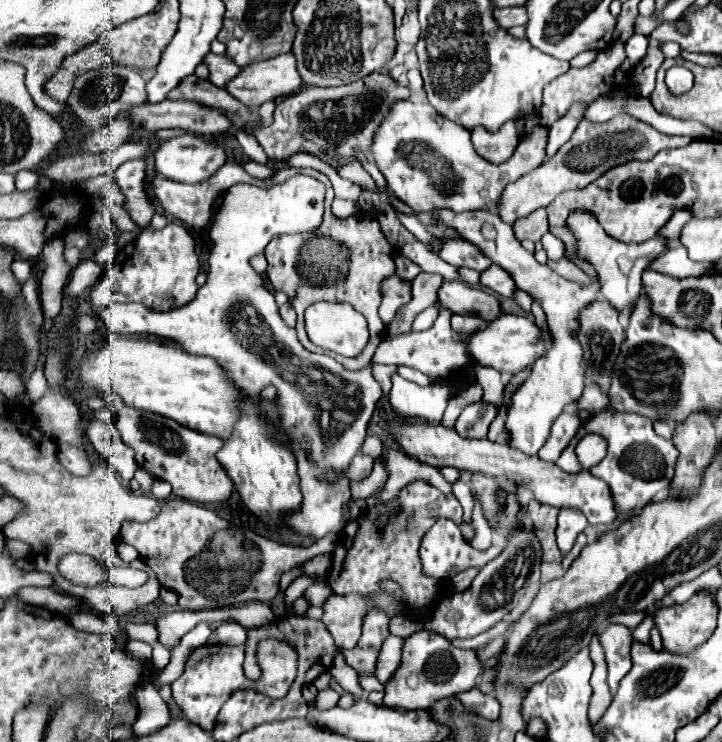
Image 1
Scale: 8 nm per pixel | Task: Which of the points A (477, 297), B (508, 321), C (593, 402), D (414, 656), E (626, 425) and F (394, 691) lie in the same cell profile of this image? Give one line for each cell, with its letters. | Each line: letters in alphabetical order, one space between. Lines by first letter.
A
B
C
D F
E

